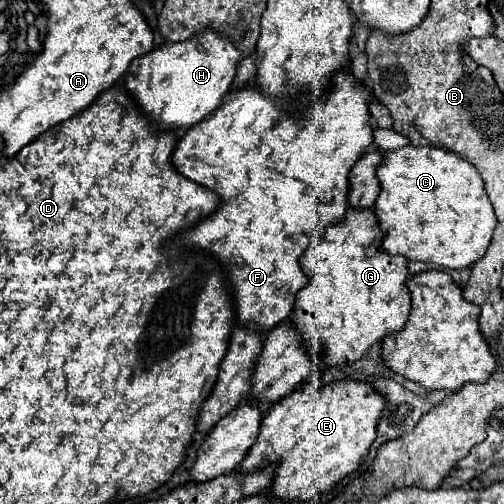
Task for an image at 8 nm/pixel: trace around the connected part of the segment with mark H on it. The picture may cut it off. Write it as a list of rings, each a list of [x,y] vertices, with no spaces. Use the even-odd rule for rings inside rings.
[[[205,32],[205,36],[193,36],[193,40],[177,44],[165,42],[135,58],[123,78],[123,86],[161,130],[187,130],[219,108],[221,98],[231,88],[239,60],[241,52],[233,48],[227,36]]]

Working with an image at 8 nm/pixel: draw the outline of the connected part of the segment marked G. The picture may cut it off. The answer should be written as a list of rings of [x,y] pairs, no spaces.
[[[347,208],[347,214],[341,220],[337,220],[337,222],[333,222],[333,224],[329,224],[325,228],[325,236],[323,236],[321,244],[317,248],[312,245],[307,248],[300,258],[300,265],[307,272],[307,276],[309,276],[309,284],[307,284],[305,290],[301,290],[297,294],[297,302],[295,302],[295,310],[293,310],[293,314],[295,314],[293,322],[311,340],[311,352],[313,354],[317,352],[317,356],[323,358],[321,364],[317,366],[319,370],[325,370],[327,366],[343,366],[343,364],[349,364],[349,362],[361,358],[375,342],[383,340],[383,336],[387,332],[395,332],[395,330],[401,330],[405,326],[409,310],[411,310],[411,292],[407,290],[407,280],[411,278],[411,274],[409,274],[409,268],[407,268],[407,260],[403,256],[389,256],[381,248],[381,228],[379,228],[379,220],[375,218],[373,210],[367,210],[367,208]]]

